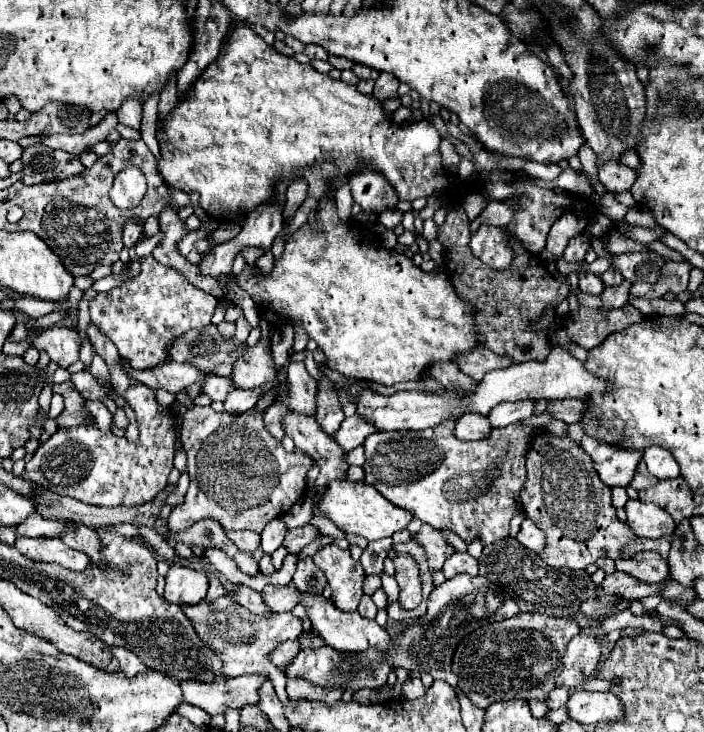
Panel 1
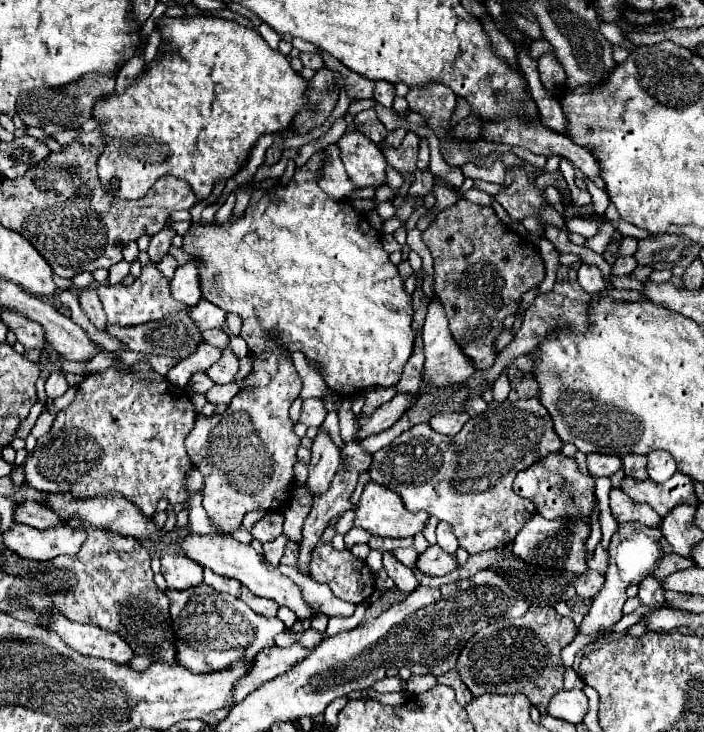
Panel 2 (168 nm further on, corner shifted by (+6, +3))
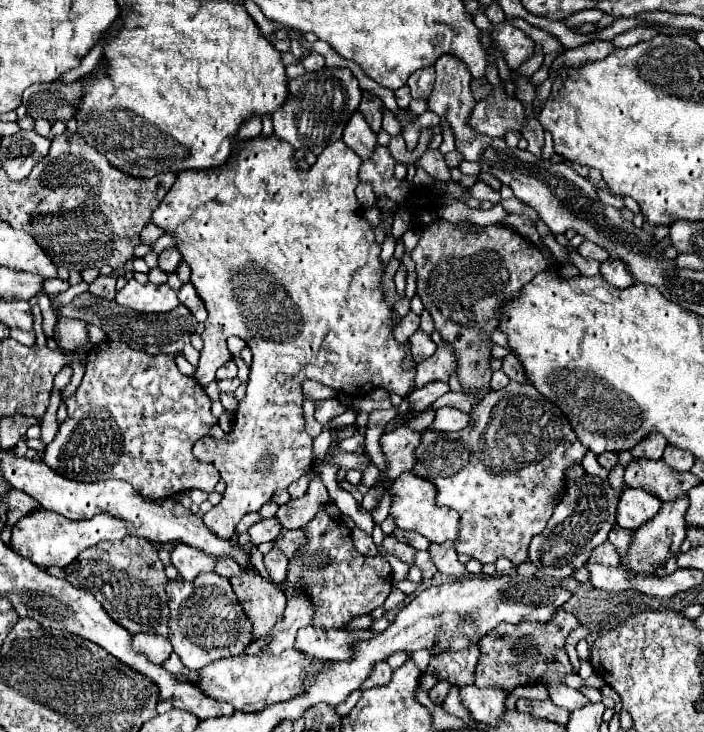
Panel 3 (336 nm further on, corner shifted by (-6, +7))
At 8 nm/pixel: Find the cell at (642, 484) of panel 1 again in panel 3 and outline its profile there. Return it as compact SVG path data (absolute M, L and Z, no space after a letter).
M652 433L650 437L646 437L640 445L636 445L636 447L632 449L632 455L634 455L636 459L648 457L648 459L658 461L658 459L662 459L664 449L666 449L664 437L660 437L660 433Z

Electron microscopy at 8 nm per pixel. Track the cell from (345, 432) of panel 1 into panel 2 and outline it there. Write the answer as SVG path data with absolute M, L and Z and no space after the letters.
M396 393L396 397L390 403L384 403L382 407L378 407L372 415L364 417L360 421L360 429L358 429L358 439L364 439L368 435L380 433L384 429L388 429L390 425L394 425L402 413L406 413L404 409L408 409L410 401L416 397L416 393Z

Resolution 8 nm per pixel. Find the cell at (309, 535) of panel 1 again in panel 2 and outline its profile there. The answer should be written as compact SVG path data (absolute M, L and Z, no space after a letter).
M280 535L276 541L268 541L268 543L264 543L264 557L266 557L266 561L270 563L270 565L278 565L280 563L280 557L282 557L282 553L284 553L284 545L286 545L286 537L284 535Z

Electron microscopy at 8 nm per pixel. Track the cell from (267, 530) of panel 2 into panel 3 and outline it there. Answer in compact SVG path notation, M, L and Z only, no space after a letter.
M276 517L262 519L260 523L254 523L254 525L248 529L254 545L264 543L264 541L276 541L276 537L280 535L280 531L282 531L282 525L280 525L280 521L276 521Z

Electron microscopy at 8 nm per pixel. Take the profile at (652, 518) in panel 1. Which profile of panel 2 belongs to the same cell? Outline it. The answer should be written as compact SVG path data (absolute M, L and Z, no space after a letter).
M620 489L610 491L610 509L612 509L612 515L614 515L616 523L638 521L638 523L648 525L648 527L658 527L660 521L662 521L658 517L658 513L654 509L650 509L650 505L640 505L636 501L632 501Z

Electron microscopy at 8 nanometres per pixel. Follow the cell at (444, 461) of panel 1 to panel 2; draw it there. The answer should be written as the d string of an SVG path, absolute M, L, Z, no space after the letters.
M506 399L502 403L492 401L488 405L488 411L484 411L480 417L472 417L462 427L462 431L452 437L436 433L428 423L404 431L390 445L374 453L370 479L400 493L408 511L426 511L432 517L446 521L452 527L460 547L466 549L470 555L476 555L482 551L506 547L510 541L514 541L524 523L534 517L534 503L516 495L512 489L512 481L520 471L532 467L548 453L556 453L560 449L562 441L554 431L548 411L538 399Z

